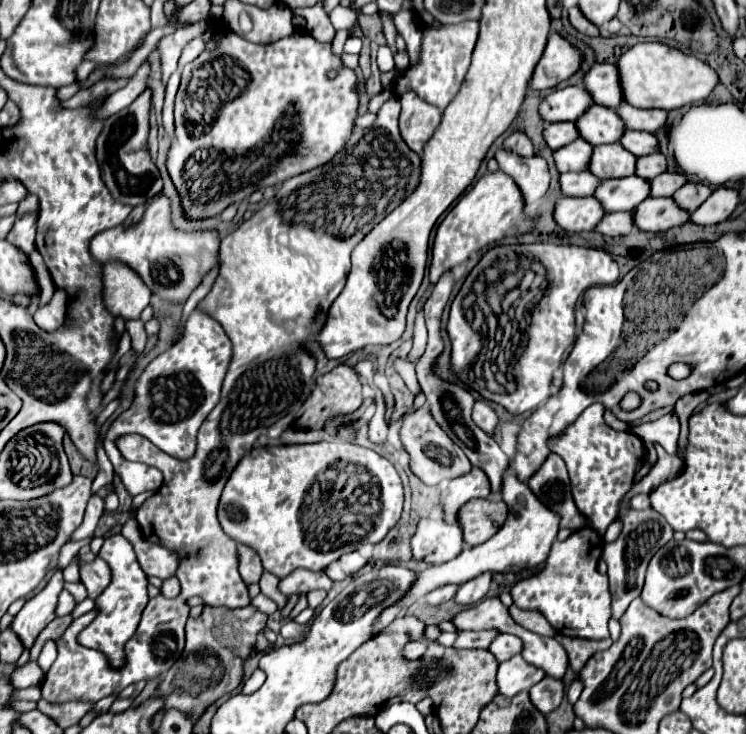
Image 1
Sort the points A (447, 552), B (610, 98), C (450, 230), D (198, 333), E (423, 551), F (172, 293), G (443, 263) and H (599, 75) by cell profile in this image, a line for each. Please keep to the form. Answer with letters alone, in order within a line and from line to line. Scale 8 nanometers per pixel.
A E
B H
C G
D
F

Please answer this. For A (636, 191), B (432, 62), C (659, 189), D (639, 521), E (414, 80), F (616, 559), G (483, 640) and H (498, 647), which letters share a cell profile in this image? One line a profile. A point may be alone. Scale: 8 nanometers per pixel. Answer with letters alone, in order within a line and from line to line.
A
B E
C
D F
G
H

